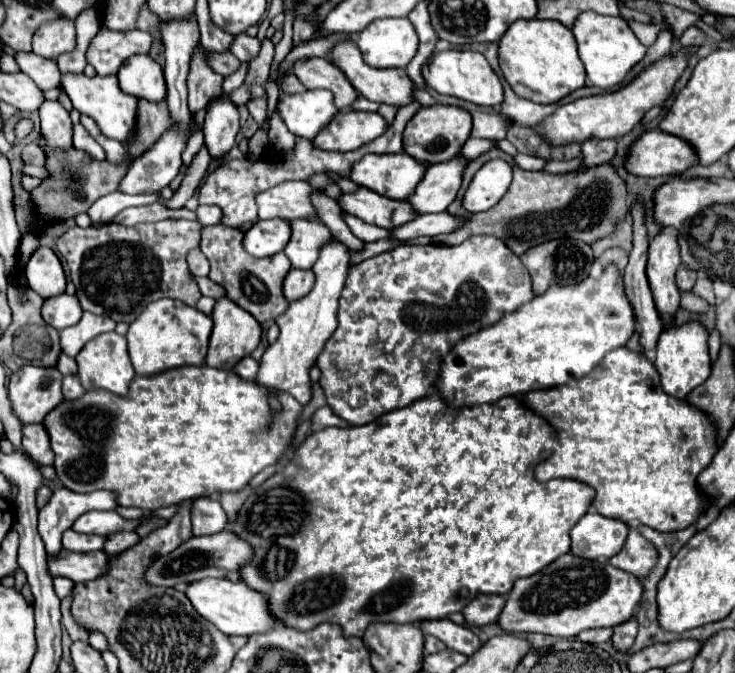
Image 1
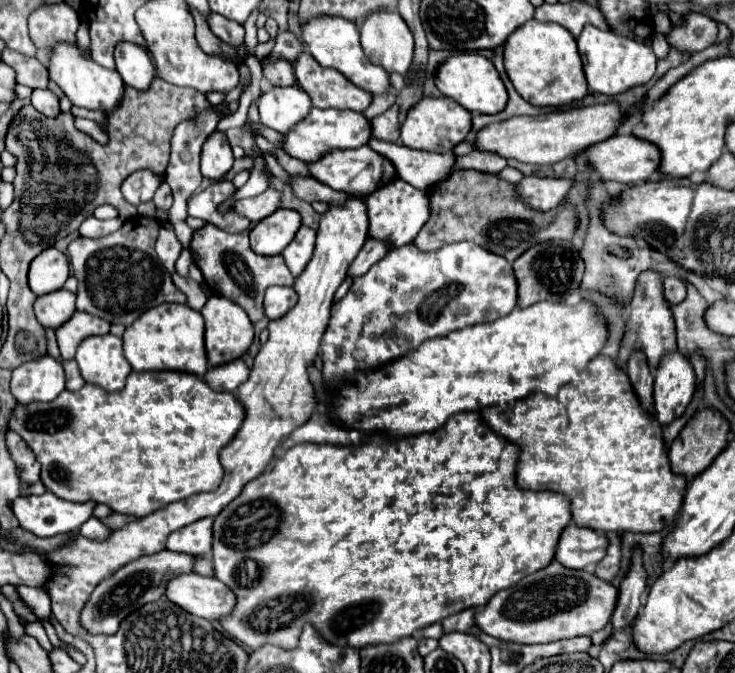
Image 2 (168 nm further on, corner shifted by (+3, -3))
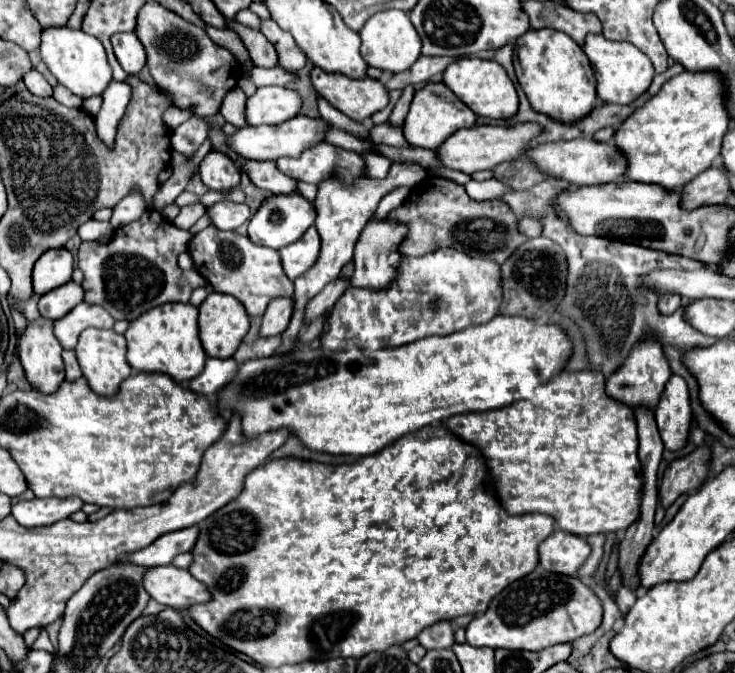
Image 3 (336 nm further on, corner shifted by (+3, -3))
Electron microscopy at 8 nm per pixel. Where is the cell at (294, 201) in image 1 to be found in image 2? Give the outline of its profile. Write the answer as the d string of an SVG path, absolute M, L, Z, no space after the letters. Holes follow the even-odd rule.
M268 187L264 193L256 195L256 197L248 197L248 199L240 199L234 203L236 211L244 217L248 217L250 221L258 223L264 217L272 215L276 209L280 209L282 203L282 193L274 187Z

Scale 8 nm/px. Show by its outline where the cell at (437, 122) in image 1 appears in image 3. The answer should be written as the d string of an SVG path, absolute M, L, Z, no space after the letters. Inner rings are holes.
M428 83L414 93L414 99L404 123L404 137L412 147L436 149L452 133L464 127L474 127L474 123L476 123L476 115L444 83Z

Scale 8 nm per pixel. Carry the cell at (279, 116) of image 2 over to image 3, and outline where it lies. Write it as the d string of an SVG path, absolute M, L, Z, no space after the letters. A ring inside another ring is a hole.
M258 87L258 91L246 99L248 125L278 125L298 115L302 101L296 91L286 87Z

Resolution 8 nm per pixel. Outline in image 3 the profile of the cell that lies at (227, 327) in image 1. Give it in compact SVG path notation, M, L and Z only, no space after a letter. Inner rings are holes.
M210 293L198 307L200 341L208 357L228 359L248 333L248 313L238 299L226 293Z

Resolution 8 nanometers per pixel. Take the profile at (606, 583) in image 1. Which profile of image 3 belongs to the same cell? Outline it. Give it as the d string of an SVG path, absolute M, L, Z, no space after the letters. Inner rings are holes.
M540 567L528 573L526 577L508 585L500 595L490 601L490 607L480 617L476 615L466 627L466 643L474 647L490 649L510 649L510 651L542 651L556 643L572 643L574 639L594 633L602 623L602 605L600 599L580 581L568 575L548 573Z

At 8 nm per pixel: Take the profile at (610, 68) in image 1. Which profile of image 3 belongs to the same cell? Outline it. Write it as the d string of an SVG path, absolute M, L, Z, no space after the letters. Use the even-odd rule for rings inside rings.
M588 35L584 53L588 55L592 67L594 67L594 77L596 77L596 87L598 87L598 99L604 103L616 103L616 105L628 105L636 101L642 93L648 91L652 77L654 77L654 67L646 55L626 43L626 41L608 41L604 35Z

